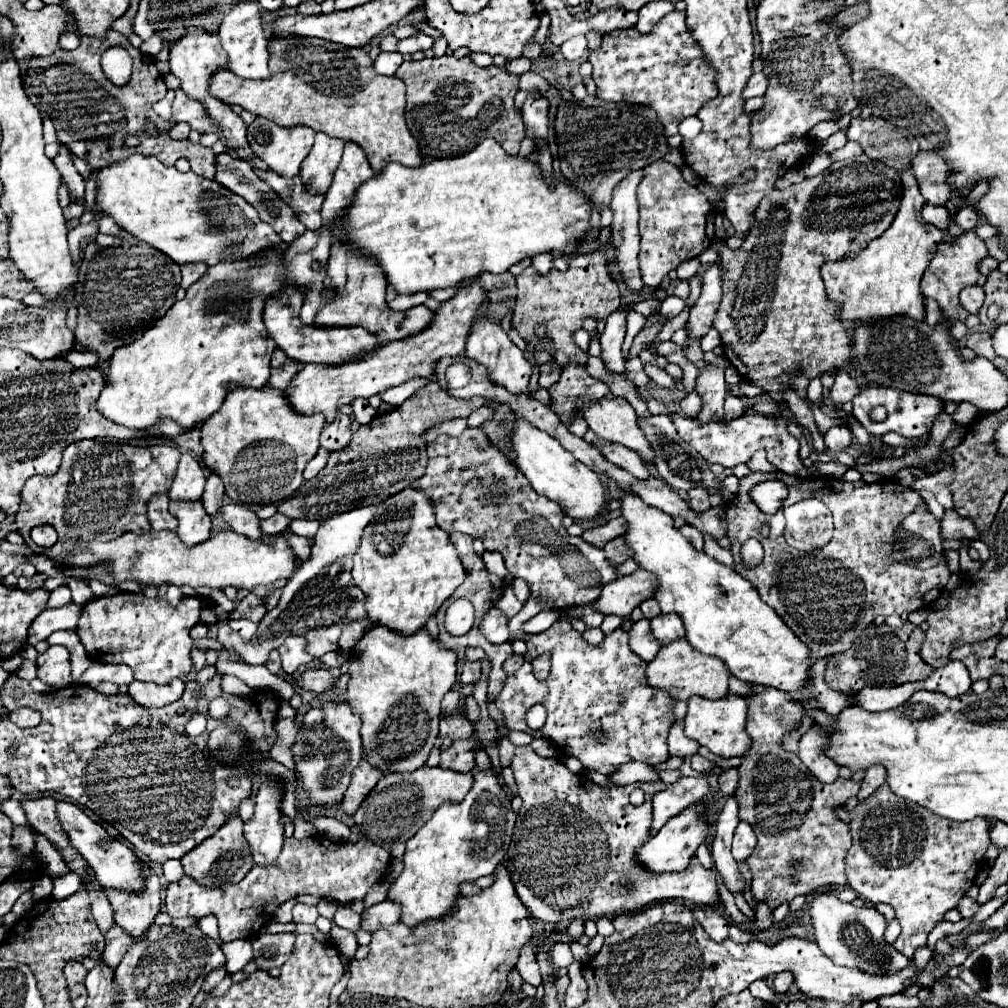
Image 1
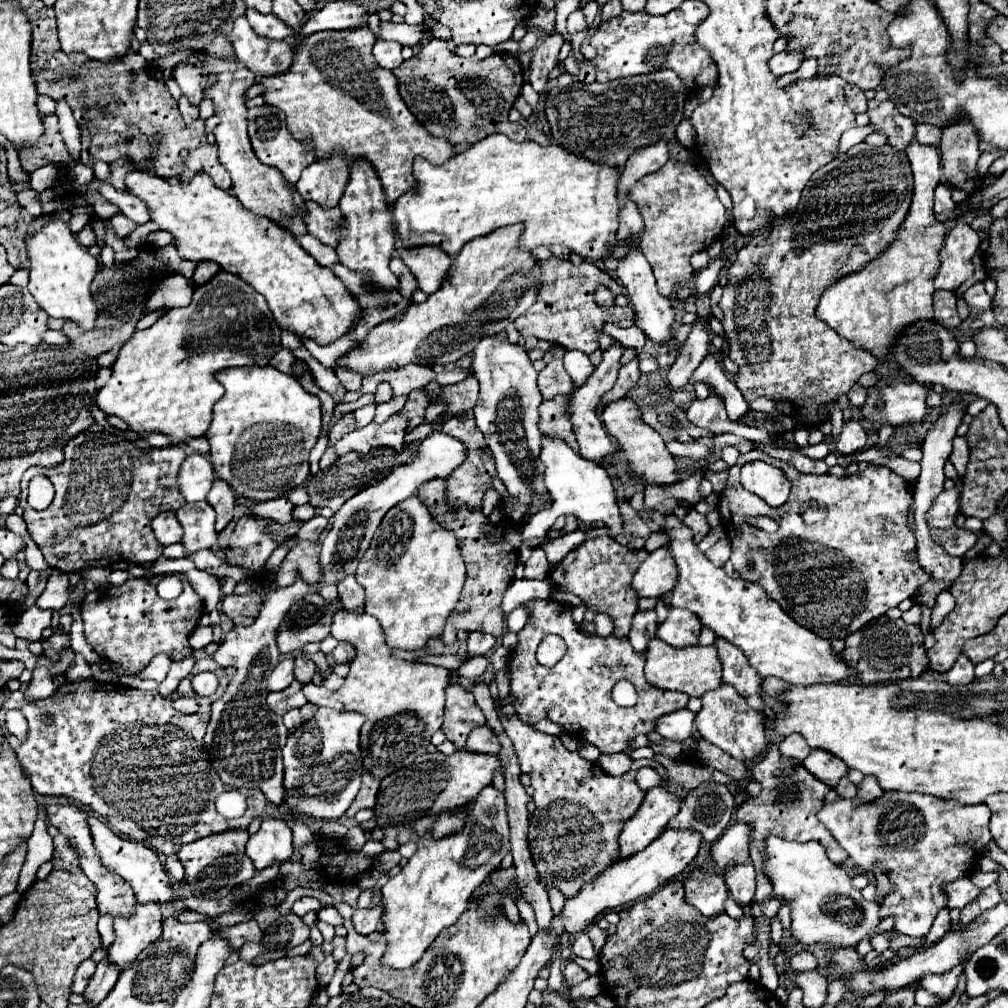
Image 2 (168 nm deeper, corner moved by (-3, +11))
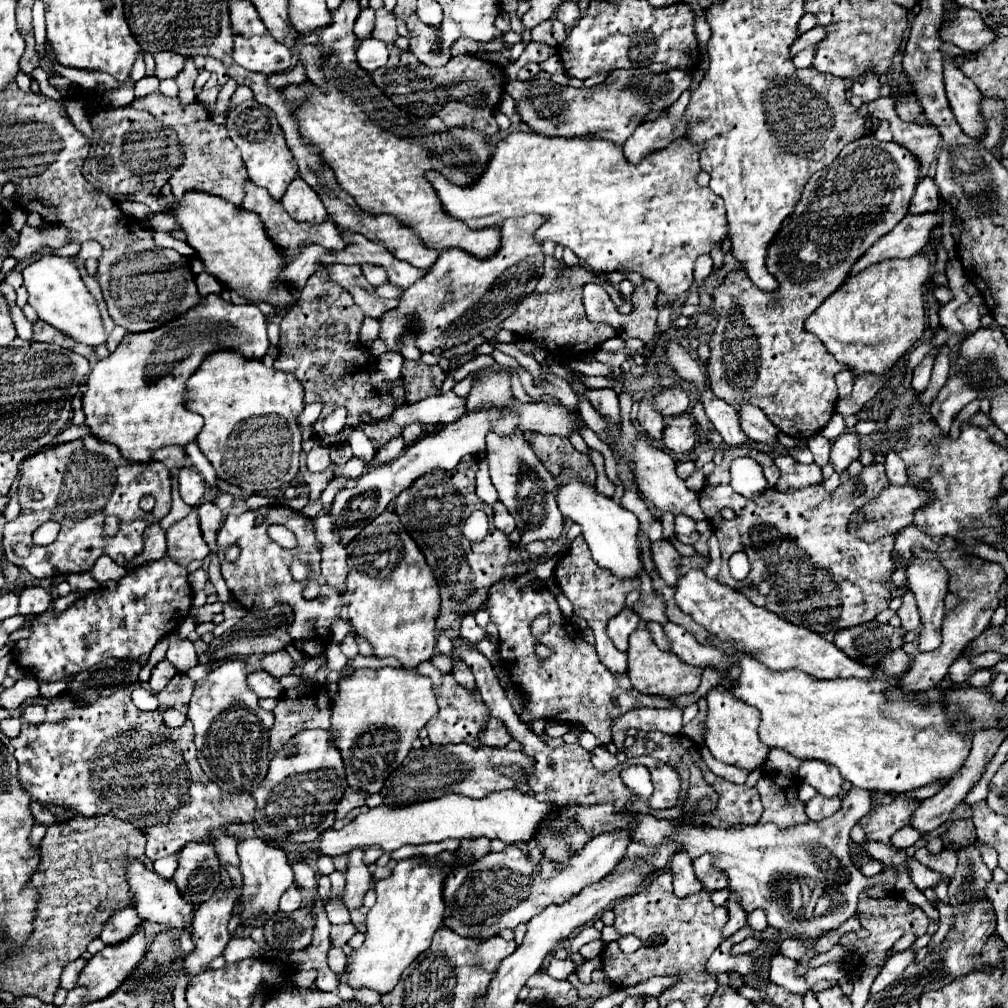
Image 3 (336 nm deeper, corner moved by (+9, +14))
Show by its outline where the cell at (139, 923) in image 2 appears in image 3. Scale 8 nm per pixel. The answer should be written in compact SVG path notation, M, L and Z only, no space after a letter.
M140 926L128 940L116 946L106 946L100 954L92 956L78 976L76 986L88 988L84 1004L104 1000L132 974L136 964L146 952L144 928Z

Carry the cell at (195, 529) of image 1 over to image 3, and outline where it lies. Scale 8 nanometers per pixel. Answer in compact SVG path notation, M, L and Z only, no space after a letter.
M192 510L184 520L174 524L166 532L166 540L168 556L180 566L188 566L192 560L204 560L210 554L208 546L204 544L204 538L200 536L196 510Z

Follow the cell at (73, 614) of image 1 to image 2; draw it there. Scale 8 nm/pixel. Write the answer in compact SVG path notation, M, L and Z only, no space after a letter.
M32 605L16 619L16 625L12 627L12 631L16 637L36 641L36 639L42 639L42 631L48 627L52 627L52 611Z

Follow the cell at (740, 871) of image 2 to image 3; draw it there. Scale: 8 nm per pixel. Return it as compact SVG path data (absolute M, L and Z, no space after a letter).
M730 896L730 900L728 900L728 914L730 914L730 920L728 920L728 924L724 926L724 932L722 932L724 940L732 938L738 930L742 930L746 926L746 914L740 908L740 904L736 902L734 896Z

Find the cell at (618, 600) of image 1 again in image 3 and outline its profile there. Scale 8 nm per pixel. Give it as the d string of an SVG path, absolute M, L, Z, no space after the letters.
M668 540L652 542L652 558L658 568L658 574L664 578L666 584L672 584L672 586L676 584L678 576L682 576L684 572L688 572L692 568L706 568L708 566L708 558L702 558L698 554L692 558L680 556Z

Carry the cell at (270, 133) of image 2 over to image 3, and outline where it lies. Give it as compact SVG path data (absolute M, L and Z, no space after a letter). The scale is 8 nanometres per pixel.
M240 104L234 110L230 110L230 114L226 116L226 128L228 128L228 136L242 152L242 160L248 168L250 180L254 180L256 186L266 188L272 198L282 200L284 192L288 190L288 184L296 178L298 168L286 146L284 134L276 122L274 112L262 104L250 104L250 106Z

